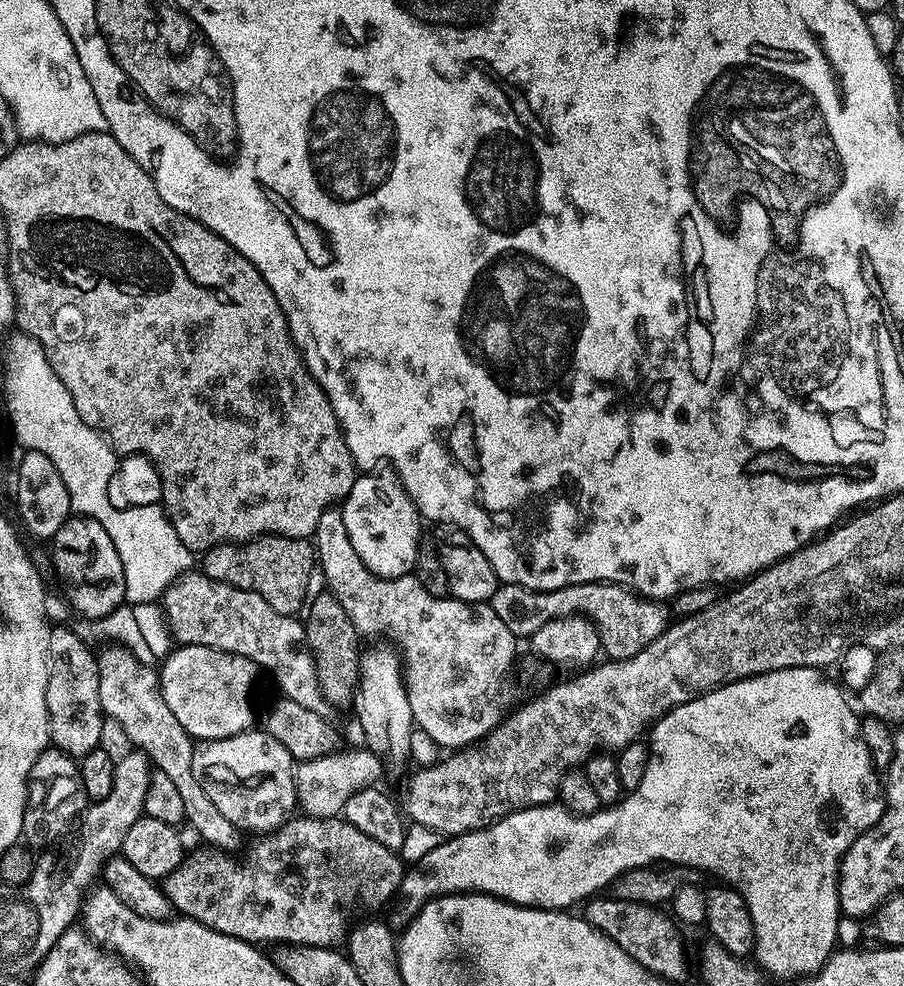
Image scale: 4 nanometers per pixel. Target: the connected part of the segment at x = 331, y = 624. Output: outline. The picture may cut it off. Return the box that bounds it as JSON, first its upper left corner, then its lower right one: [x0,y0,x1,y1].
[304,590,360,709]

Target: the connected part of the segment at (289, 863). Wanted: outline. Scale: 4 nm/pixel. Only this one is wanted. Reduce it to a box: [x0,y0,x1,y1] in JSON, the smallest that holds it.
[162,818,406,948]

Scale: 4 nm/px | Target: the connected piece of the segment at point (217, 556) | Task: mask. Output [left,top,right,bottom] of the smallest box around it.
[202,535,314,616]

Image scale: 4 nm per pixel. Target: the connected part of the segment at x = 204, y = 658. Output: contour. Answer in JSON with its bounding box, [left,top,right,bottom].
[158,644,258,741]

